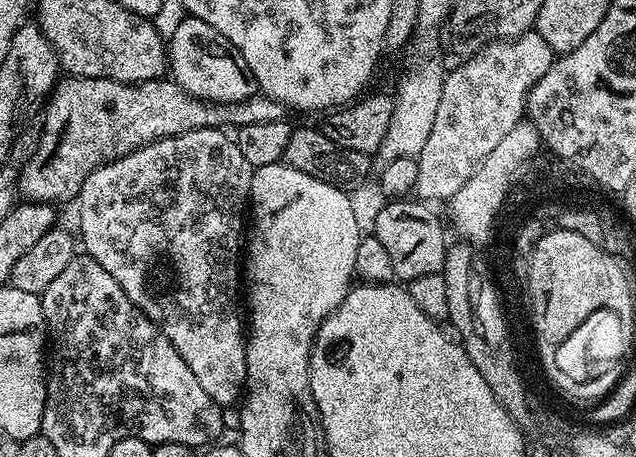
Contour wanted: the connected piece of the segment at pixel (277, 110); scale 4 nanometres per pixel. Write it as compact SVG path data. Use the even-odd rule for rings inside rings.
M65 77L52 88L51 94L49 103L53 112L45 119L37 148L25 164L20 164L17 176L20 198L31 203L58 205L68 199L76 200L83 181L91 177L96 167L130 155L148 143L208 127L236 129L265 124L285 119L287 115L286 107L268 95L257 93L241 103L208 103L189 95L169 77L142 83Z

